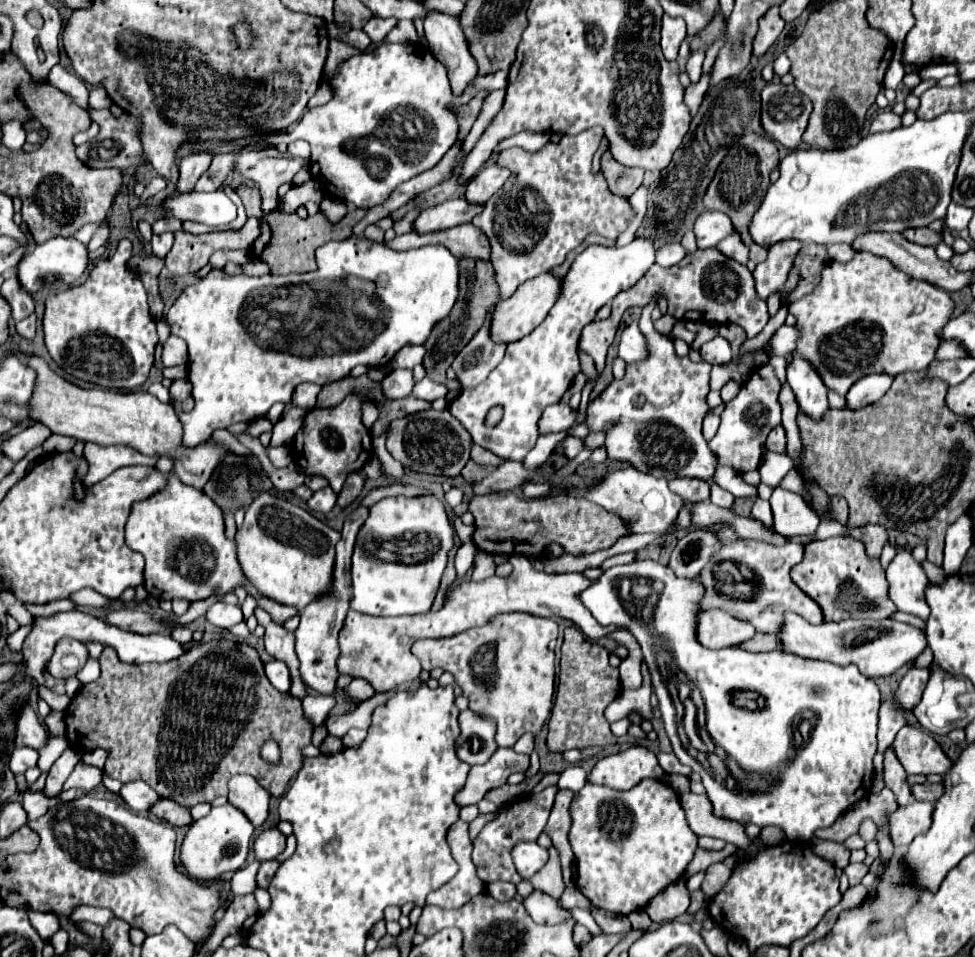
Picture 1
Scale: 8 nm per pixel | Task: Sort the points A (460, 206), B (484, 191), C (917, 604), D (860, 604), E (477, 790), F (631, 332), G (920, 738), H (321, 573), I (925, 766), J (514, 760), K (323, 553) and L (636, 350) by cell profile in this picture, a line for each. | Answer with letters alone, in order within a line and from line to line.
A
B
C
D
E J
F L
G I
H K

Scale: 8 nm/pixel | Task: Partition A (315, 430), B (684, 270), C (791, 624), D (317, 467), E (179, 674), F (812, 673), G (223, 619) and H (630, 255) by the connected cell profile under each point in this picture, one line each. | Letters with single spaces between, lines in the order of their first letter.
A D
B
C
E
F
G
H

